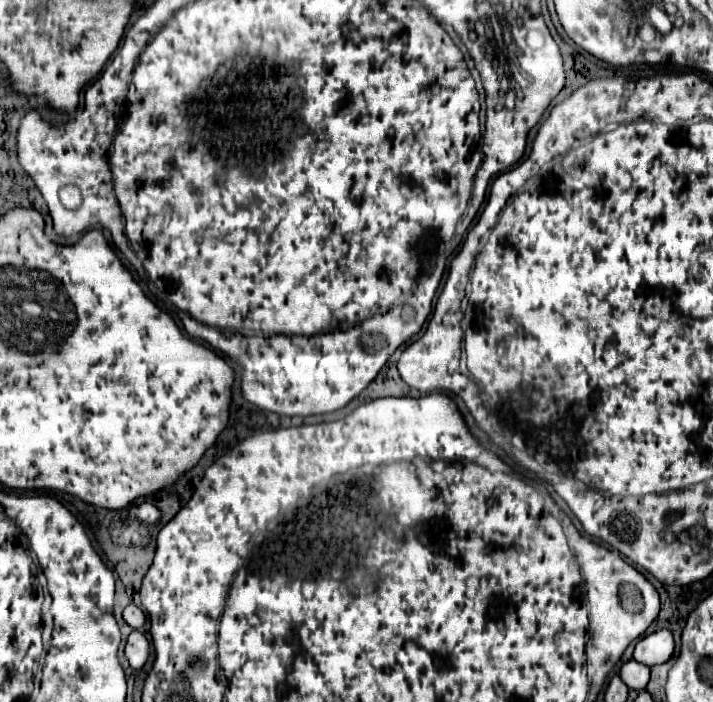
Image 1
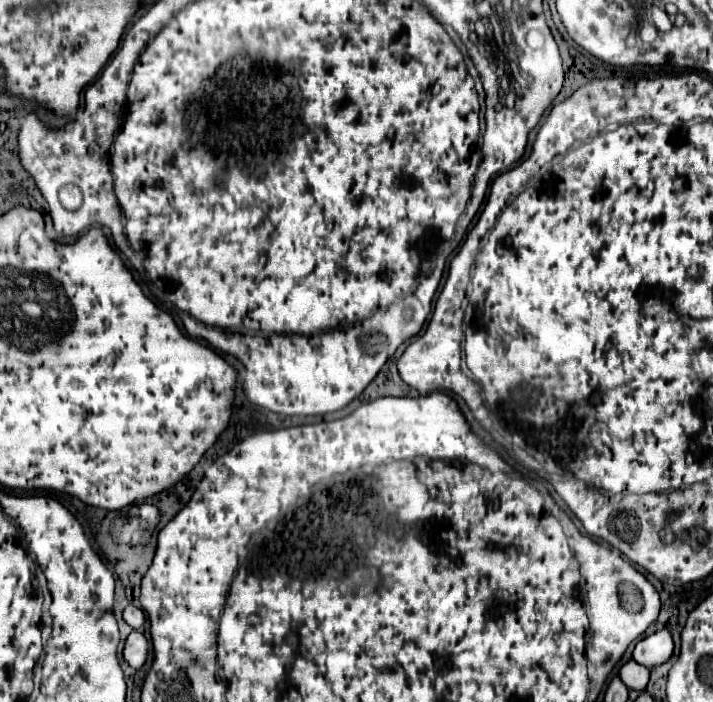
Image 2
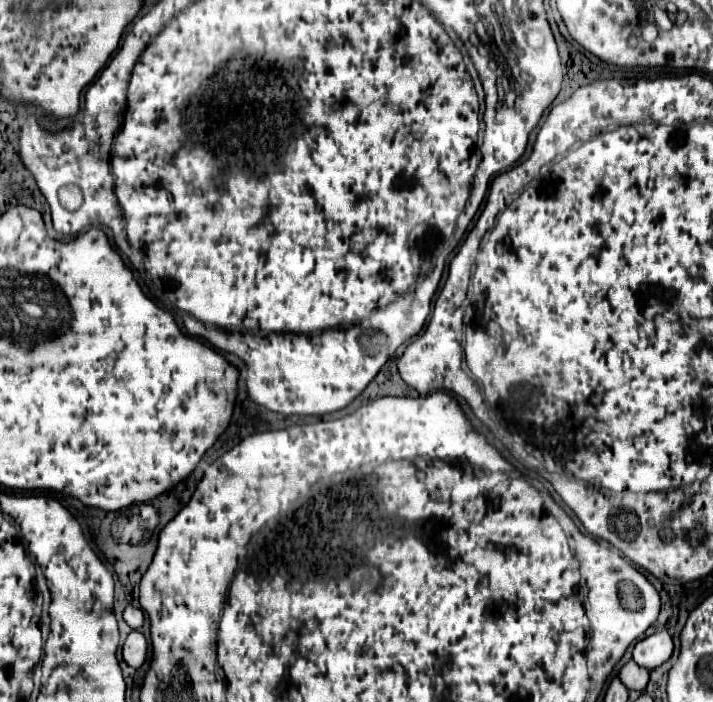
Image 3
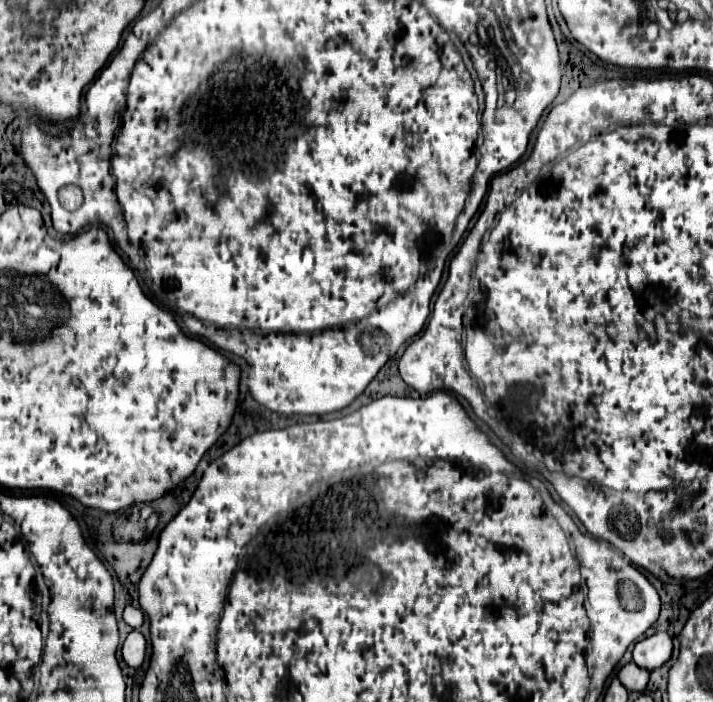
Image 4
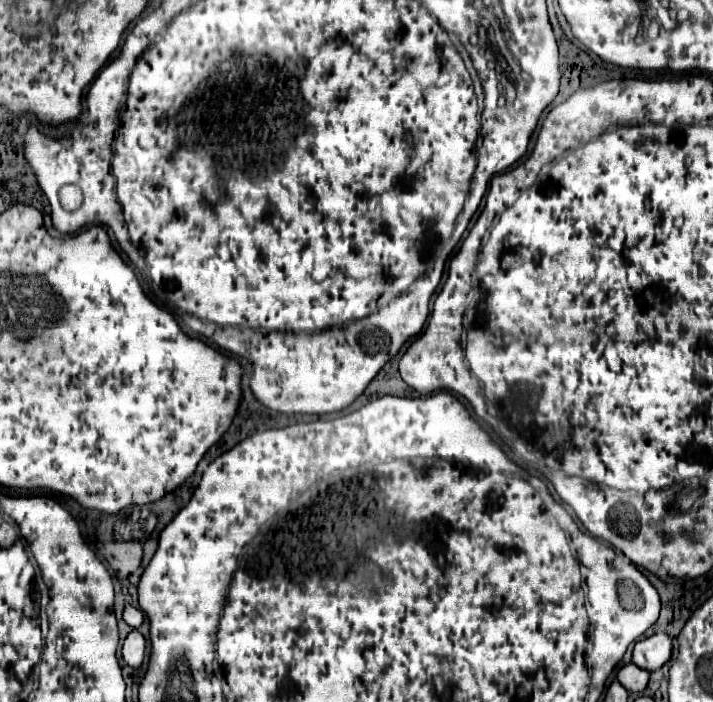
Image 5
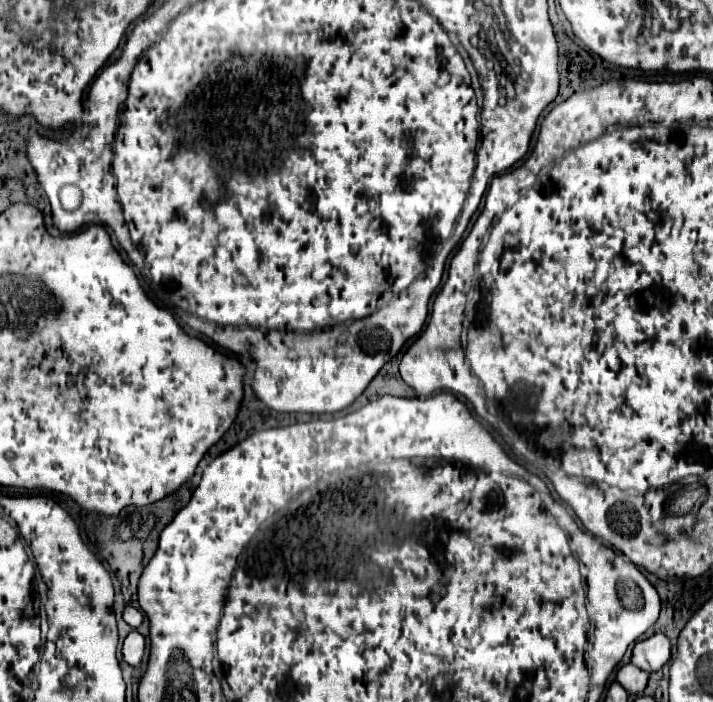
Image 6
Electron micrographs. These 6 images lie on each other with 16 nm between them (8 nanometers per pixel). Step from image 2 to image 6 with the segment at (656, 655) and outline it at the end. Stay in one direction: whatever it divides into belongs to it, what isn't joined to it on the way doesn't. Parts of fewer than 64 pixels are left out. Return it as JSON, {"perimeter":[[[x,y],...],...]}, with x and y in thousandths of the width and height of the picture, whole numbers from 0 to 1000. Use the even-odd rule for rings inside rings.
{"perimeter":[[[923,900],[900,915],[892,915],[886,926],[886,946],[914,960],[923,957],[940,940],[940,912],[934,903]]]}

